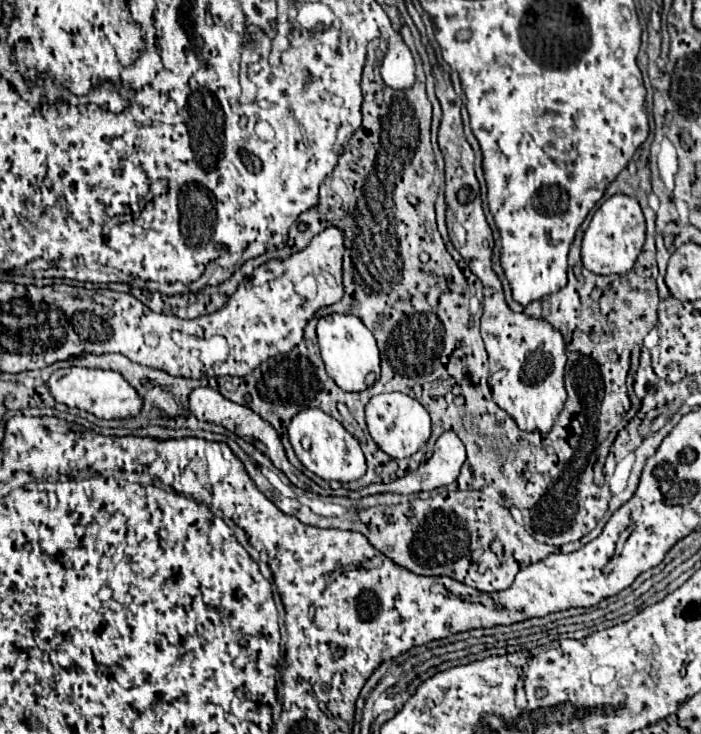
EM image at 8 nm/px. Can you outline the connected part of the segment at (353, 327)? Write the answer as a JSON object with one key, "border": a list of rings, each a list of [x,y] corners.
{"border":[[[329,314],[317,322],[317,344],[325,362],[327,374],[345,392],[361,392],[367,388],[365,378],[369,372],[379,372],[379,350],[373,332],[353,314]]]}

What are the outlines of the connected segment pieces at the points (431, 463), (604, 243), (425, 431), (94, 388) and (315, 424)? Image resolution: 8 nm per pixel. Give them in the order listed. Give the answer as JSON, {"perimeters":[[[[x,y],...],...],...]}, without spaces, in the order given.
{"perimeters":[[[[443,432],[441,438],[435,442],[433,454],[423,462],[415,472],[391,482],[391,484],[375,484],[363,488],[365,494],[381,494],[381,492],[395,492],[395,494],[415,494],[423,490],[435,490],[447,486],[457,480],[459,470],[465,462],[465,446],[455,432]]],[[[615,194],[607,198],[593,214],[589,228],[583,236],[581,258],[583,266],[595,274],[625,274],[633,268],[641,248],[645,244],[645,218],[635,198]]],[[[391,392],[391,394],[373,396],[369,400],[365,412],[367,412],[367,428],[369,428],[371,438],[375,440],[375,444],[383,452],[391,454],[393,458],[413,456],[429,440],[429,434],[431,434],[431,418],[429,418],[427,410],[421,406],[421,402],[417,402],[415,398],[411,398],[407,394]]],[[[77,366],[61,368],[51,374],[49,390],[57,402],[67,404],[69,408],[91,412],[97,418],[105,418],[105,420],[135,418],[143,408],[143,398],[137,394],[137,390],[119,372],[113,370],[89,370]]],[[[307,408],[299,412],[289,428],[287,428],[291,446],[297,458],[303,462],[307,470],[317,474],[323,480],[337,480],[337,482],[353,482],[365,476],[365,456],[363,450],[355,444],[355,438],[331,416],[317,408]]]]}

